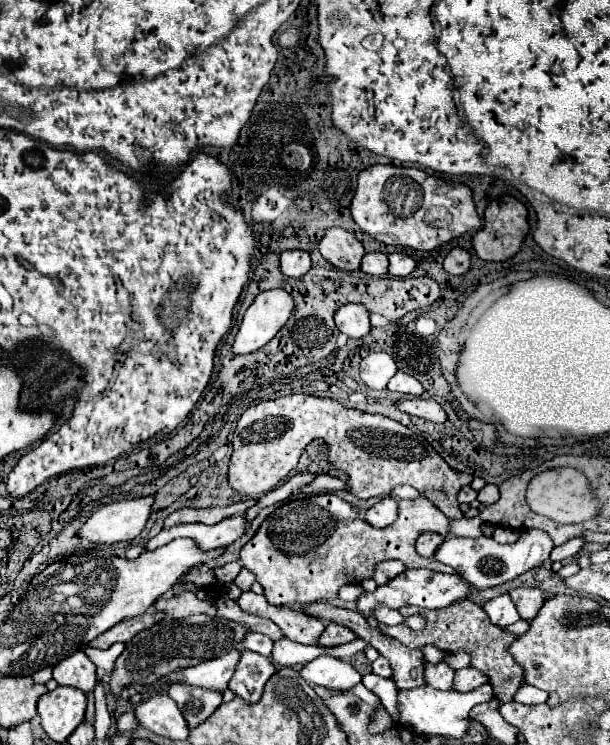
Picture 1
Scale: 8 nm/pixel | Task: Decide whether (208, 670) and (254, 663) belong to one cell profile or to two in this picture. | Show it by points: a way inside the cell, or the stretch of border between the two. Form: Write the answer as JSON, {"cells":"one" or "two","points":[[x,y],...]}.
{"cells":"two","points":[[228,689],[229,681],[232,679],[232,676],[235,672],[236,664],[240,659],[241,648]]}

